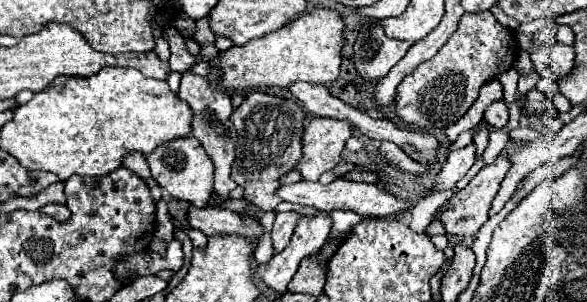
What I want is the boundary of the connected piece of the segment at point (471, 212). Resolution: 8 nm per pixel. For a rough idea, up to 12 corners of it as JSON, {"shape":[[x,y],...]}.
{"shape":[[505,151],[453,195],[447,233],[475,237],[511,161]]}

